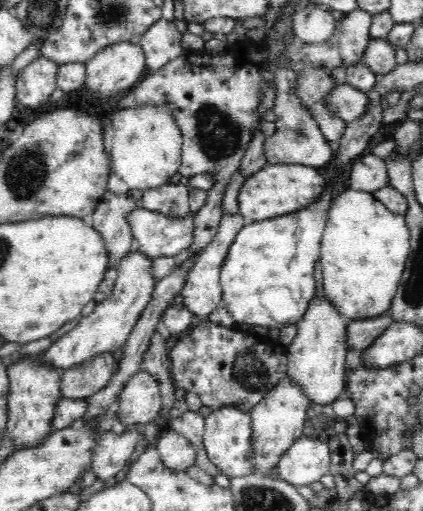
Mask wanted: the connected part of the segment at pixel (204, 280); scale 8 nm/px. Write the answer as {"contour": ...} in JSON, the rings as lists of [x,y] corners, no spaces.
{"contour":[[[240,213],[236,215],[223,215],[221,218],[216,237],[213,241],[200,253],[196,262],[187,271],[186,281],[184,282],[181,295],[183,297],[183,304],[187,309],[194,314],[199,316],[200,319],[208,319],[209,315],[216,309],[216,307],[222,304],[222,288],[220,283],[220,274],[222,265],[228,256],[230,247],[234,244],[236,234],[244,228],[243,218]]]}

